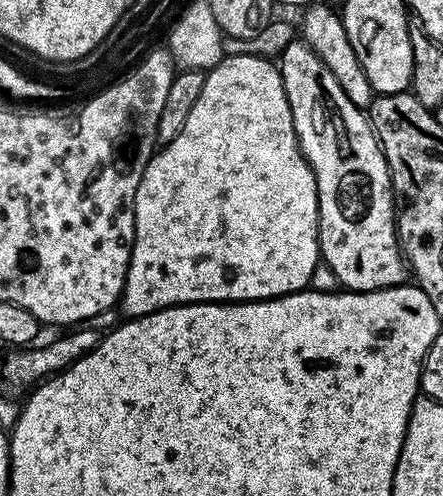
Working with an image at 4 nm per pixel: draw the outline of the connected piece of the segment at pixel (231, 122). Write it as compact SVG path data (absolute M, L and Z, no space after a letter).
M235 53L226 55L222 58L214 69L206 73L206 82L204 83L204 91L200 91L200 99L196 99L196 103L192 107L192 112L188 115L188 120L184 123L184 128L180 130L180 135L176 135L176 139L165 142L150 158L148 167L144 171L144 175L140 179L140 187L136 187L136 203L134 204L134 246L130 252L130 262L128 263L128 271L126 272L126 282L122 288L122 296L120 298L120 309L126 312L127 318L143 317L149 313L154 313L157 309L167 309L173 305L197 305L199 303L241 303L244 301L269 301L271 297L283 297L289 293L301 293L303 289L309 286L312 279L312 271L320 263L320 250L318 247L318 188L316 187L316 179L314 172L310 170L310 164L306 161L305 155L302 153L301 147L298 145L298 136L294 134L294 120L292 119L292 111L290 104L286 98L284 91L284 83L282 82L282 74L279 66L273 60L267 59L261 55L253 53Z

